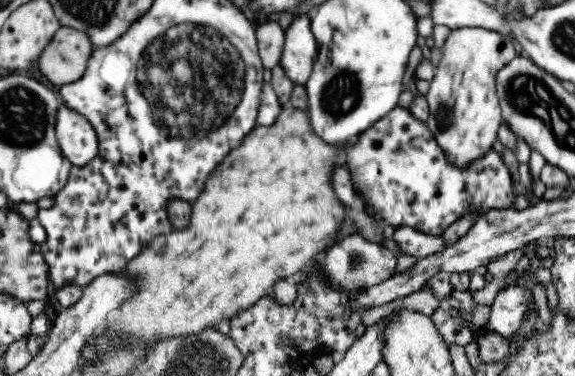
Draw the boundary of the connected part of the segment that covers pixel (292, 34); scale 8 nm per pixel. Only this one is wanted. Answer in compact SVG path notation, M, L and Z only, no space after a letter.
M294 16L285 30L280 66L295 84L305 84L313 70L317 56L317 43L311 30L310 17Z

